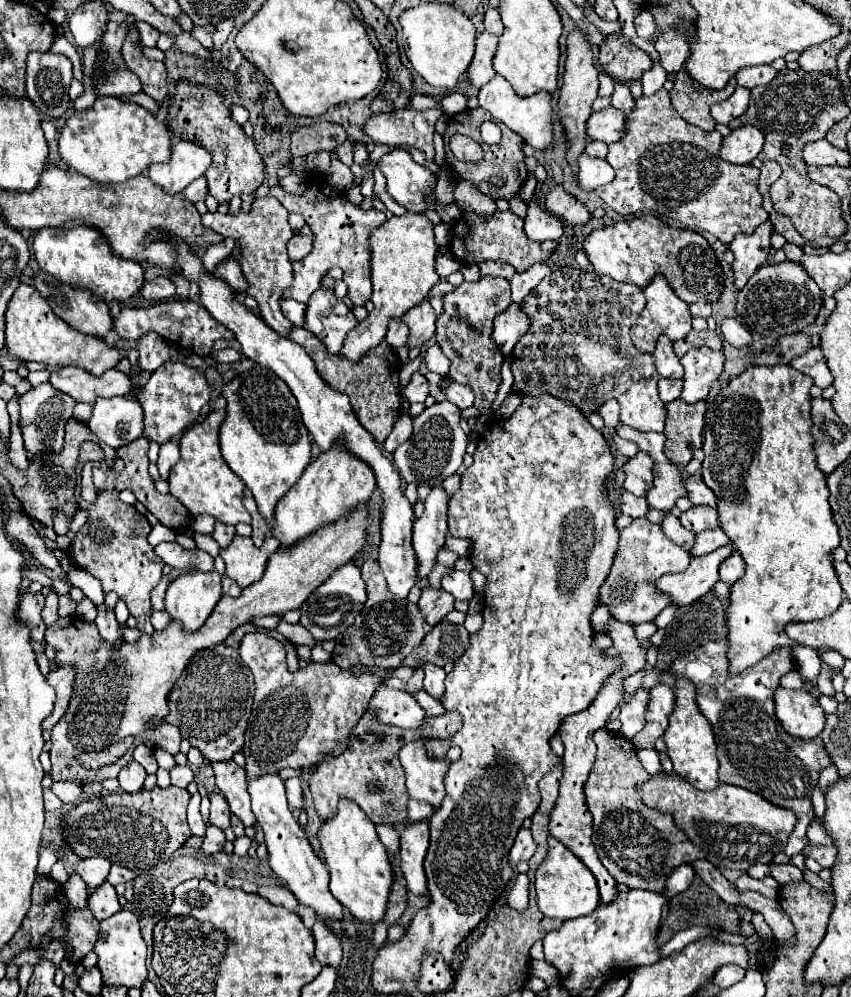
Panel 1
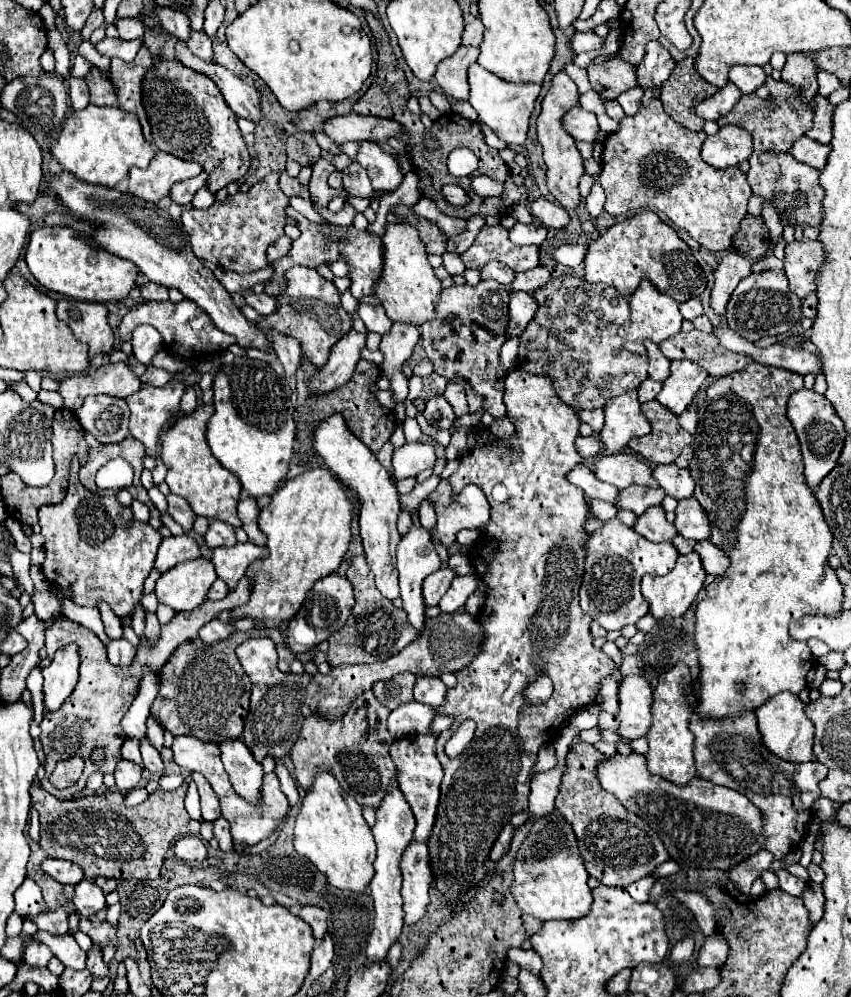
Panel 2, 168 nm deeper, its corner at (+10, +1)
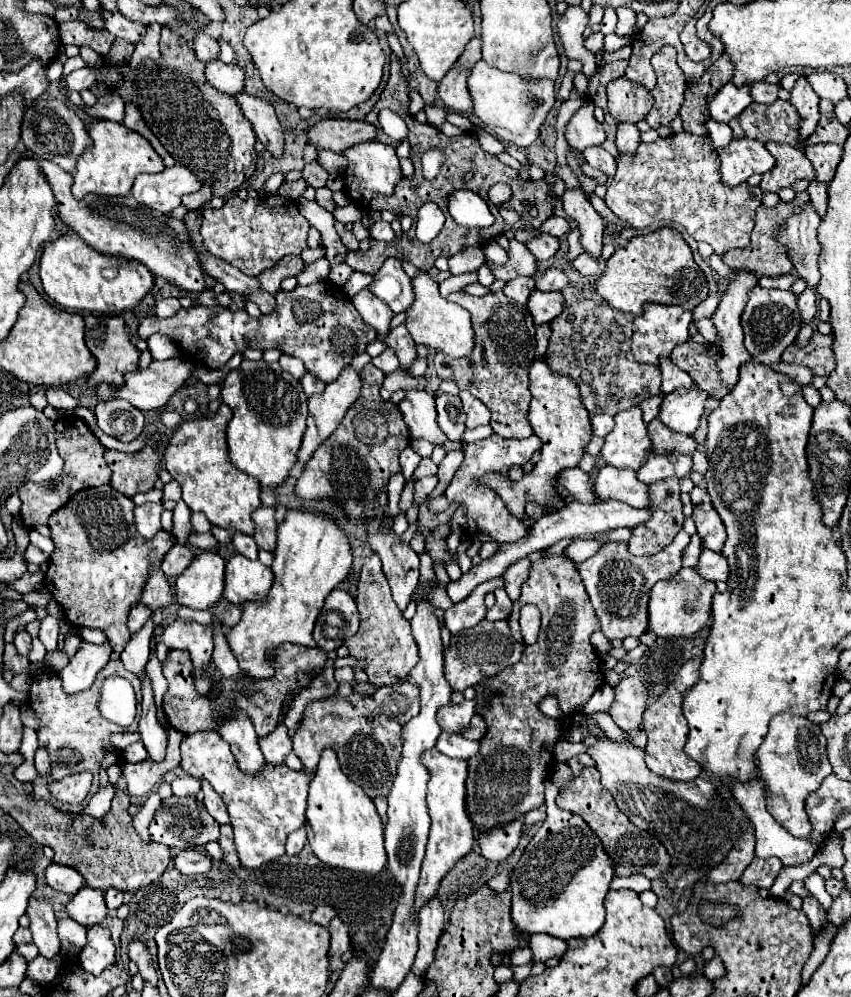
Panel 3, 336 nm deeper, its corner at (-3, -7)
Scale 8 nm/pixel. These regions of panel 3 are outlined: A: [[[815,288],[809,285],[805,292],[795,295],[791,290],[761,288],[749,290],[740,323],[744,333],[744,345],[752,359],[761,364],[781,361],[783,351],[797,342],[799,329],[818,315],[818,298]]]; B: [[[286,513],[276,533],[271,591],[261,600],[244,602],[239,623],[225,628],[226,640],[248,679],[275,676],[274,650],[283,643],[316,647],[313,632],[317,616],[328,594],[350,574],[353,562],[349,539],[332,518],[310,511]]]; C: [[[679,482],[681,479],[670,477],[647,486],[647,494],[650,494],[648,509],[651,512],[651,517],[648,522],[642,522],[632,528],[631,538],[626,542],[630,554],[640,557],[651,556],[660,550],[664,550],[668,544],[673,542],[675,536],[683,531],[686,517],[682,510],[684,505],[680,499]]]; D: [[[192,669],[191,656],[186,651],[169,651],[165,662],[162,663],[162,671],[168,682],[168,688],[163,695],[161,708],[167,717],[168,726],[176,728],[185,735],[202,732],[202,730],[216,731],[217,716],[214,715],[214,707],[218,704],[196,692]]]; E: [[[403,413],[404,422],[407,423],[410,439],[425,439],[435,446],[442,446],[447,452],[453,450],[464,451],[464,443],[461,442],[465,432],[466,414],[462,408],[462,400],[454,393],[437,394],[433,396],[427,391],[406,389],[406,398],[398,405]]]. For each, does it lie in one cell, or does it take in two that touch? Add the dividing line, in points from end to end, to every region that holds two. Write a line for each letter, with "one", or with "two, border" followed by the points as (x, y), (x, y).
A: two, border (797, 295), (796, 306), (800, 320), (803, 323)
B: one
C: one
D: one
E: two, border (434, 396), (435, 420), (439, 429), (450, 439), (460, 441)

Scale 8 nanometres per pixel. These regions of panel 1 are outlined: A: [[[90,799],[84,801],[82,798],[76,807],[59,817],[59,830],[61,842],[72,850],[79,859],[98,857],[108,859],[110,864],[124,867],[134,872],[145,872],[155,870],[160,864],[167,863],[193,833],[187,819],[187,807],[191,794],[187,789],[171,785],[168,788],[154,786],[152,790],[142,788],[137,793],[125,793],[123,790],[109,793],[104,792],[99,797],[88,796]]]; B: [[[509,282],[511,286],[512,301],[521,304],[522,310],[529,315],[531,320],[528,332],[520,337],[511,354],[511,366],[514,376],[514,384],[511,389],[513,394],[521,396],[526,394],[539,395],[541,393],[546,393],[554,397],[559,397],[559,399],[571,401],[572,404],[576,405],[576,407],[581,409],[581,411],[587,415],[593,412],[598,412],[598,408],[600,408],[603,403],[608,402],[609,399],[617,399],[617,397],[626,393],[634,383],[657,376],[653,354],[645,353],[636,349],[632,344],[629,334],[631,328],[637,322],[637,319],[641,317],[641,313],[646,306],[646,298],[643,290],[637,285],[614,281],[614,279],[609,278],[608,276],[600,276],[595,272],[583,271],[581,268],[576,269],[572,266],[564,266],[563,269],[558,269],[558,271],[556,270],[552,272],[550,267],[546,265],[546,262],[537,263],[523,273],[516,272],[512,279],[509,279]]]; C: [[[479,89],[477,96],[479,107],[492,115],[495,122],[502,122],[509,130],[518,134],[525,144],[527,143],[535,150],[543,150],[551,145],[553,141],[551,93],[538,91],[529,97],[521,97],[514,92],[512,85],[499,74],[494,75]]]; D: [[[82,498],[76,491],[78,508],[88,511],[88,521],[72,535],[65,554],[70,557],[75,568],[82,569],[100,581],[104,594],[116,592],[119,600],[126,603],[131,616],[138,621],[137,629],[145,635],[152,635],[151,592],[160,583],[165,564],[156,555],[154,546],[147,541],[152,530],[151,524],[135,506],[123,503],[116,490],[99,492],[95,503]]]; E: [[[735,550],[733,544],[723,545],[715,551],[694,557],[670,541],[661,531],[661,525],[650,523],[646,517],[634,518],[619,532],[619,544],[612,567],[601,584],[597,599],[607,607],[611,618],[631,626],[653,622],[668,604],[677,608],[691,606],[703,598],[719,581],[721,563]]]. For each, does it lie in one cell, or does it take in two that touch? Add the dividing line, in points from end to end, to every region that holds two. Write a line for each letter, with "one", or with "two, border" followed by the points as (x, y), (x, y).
A: one
B: two, border (553, 272), (548, 274), (523, 299), (522, 303)
C: one
D: one
E: two, border (692, 555), (686, 568), (663, 574), (655, 581), (656, 588), (668, 597), (669, 603)

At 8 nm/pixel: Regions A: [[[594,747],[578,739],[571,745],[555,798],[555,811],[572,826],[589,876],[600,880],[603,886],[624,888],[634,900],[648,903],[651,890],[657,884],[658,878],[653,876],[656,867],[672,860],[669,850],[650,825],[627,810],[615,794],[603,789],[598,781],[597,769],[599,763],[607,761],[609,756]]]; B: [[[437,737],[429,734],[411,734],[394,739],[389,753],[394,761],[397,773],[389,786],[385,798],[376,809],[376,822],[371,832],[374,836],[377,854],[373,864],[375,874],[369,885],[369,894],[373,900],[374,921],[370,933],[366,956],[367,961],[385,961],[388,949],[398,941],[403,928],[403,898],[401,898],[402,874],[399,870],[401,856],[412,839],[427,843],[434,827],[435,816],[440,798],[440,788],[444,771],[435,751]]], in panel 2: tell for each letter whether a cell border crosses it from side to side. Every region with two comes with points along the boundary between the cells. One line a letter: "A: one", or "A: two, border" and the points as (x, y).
A: two, border (652, 875), (640, 877), (624, 888)
B: two, border (395, 779), (397, 787), (413, 813), (413, 838)

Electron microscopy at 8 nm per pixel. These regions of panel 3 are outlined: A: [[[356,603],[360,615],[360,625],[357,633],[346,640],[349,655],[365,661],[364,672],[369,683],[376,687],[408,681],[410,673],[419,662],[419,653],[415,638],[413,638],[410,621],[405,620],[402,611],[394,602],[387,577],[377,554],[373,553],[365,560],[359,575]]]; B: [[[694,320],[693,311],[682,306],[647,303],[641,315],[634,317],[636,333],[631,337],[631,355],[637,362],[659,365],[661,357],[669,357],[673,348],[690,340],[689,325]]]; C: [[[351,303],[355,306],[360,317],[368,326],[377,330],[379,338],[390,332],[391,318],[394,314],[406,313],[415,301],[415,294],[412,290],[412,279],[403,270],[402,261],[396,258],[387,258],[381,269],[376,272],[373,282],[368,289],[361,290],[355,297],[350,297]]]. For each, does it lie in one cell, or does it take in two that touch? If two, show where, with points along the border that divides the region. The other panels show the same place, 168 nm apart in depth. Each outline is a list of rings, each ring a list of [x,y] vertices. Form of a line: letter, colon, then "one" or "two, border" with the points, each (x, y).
A: one
B: one
C: two, border (367, 289), (381, 301), (393, 314)

